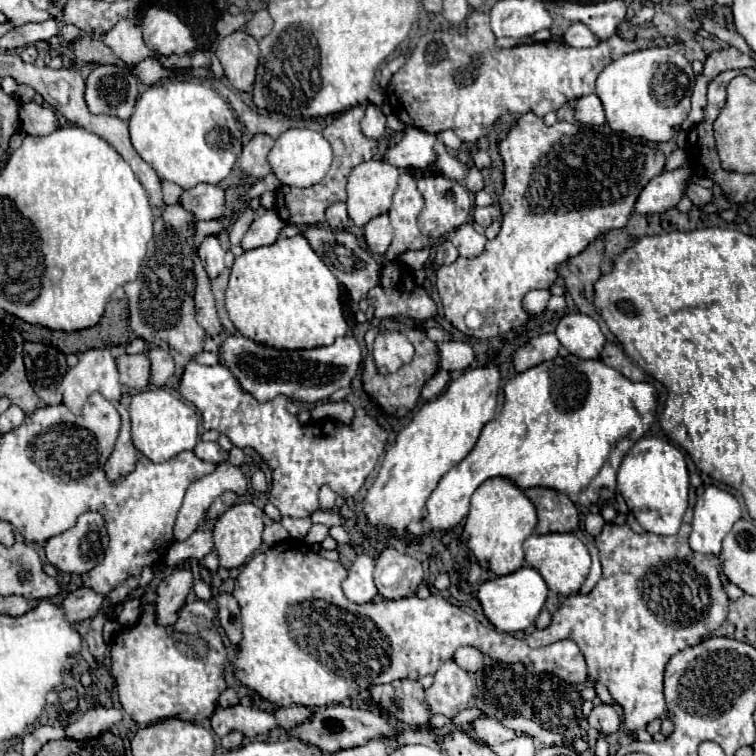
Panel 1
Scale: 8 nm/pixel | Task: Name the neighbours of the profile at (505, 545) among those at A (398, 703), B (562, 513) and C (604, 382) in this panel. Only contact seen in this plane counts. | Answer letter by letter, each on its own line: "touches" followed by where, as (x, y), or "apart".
A: apart
B: touches (533, 506)
C: touches (481, 484)

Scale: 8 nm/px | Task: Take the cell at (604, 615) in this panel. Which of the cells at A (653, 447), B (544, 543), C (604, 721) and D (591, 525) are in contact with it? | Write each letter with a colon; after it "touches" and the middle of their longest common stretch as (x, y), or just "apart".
A: touches (664, 534)
B: touches (570, 594)
C: touches (621, 716)
D: touches (601, 530)

